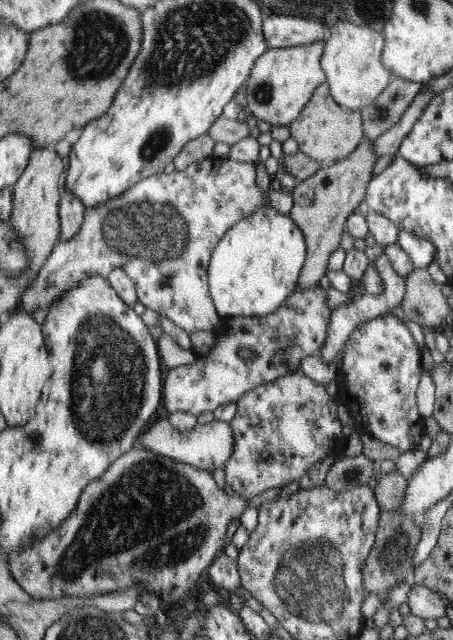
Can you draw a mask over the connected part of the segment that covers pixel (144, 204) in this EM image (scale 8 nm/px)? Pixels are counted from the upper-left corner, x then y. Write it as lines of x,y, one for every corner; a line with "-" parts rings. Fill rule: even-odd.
208,157
207,159
191,164
185,171
171,172
171,174
158,173
157,175
145,177
135,187
129,188
123,195
109,200
104,204
99,204
94,208
85,209
85,219
81,223
81,229
71,239
63,241
61,244
57,244
53,248
52,254
47,260
46,264
42,267
42,271
39,272
36,280
33,280
33,284
23,292
21,296
20,304
16,307
16,311
25,315
31,315
36,312
38,308
43,311
49,310
51,303
55,302
63,292
67,289
77,287
77,283
81,279
88,278
88,276
101,276
107,277
112,271
122,269
134,282
138,300
140,300
146,308
156,310
159,314
167,316
173,324
177,324
187,332
189,335
195,331
212,331
219,327
221,322
221,316
216,310
216,306
213,304
211,289
208,284
208,266
211,263
213,251
216,250
217,243
221,238
224,238
225,233
229,231
229,228
233,227
235,223
241,221
245,217
249,217
253,211
257,211
257,208
268,204
272,208
276,208
281,213
290,214
293,206
295,206
295,197
282,190
275,190
275,186
270,188
270,192
265,195
263,190
255,184
255,166
253,163
243,163
235,160
230,160
223,157

